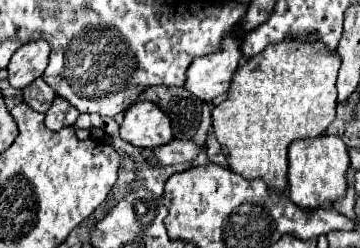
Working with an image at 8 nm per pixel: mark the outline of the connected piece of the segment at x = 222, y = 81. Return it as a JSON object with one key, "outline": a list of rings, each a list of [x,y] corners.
{"outline":[[[233,35],[233,41],[225,41],[221,51],[207,57],[195,57],[187,69],[185,89],[197,99],[209,103],[215,97],[227,93],[231,77],[239,67],[241,51],[239,37]]]}

